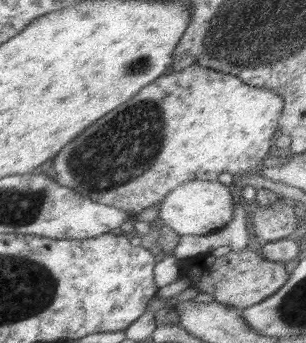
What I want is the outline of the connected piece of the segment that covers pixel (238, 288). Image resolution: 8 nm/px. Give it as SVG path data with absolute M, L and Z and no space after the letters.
M251 248L231 251L221 257L212 253L188 255L180 262L180 277L187 277L191 287L197 287L201 293L209 293L214 301L235 308L248 308L272 296L290 276L284 262L269 261Z

